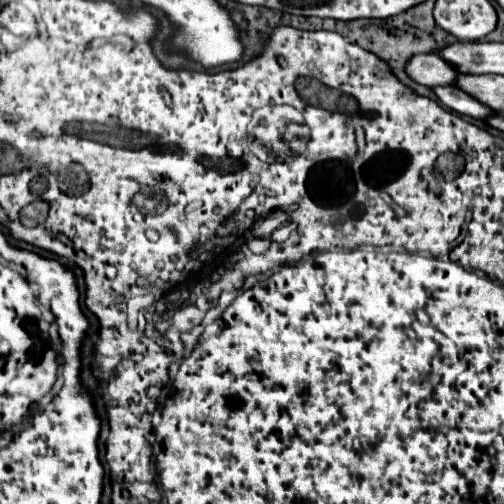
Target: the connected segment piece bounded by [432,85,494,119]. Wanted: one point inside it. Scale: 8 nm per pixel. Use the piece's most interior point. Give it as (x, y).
(450, 97)

